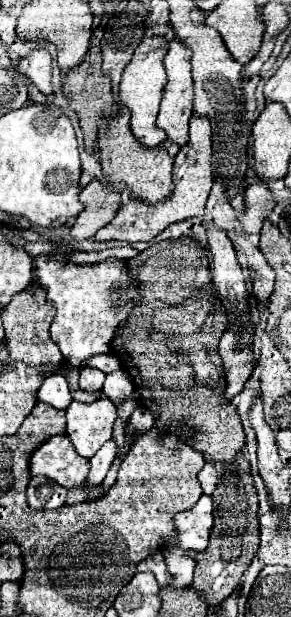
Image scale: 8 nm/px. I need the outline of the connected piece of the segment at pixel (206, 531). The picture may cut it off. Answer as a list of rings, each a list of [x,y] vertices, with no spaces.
[[[202,495],[192,509],[174,515],[174,531],[170,535],[162,537],[162,549],[166,551],[164,553],[164,563],[166,563],[168,575],[172,577],[170,587],[182,587],[182,589],[190,587],[190,583],[194,579],[196,561],[188,553],[190,551],[194,551],[194,553],[204,553],[206,551],[208,541],[210,541],[210,533],[212,533],[212,525],[214,525],[214,519],[212,519],[212,497],[208,497],[208,495]]]

